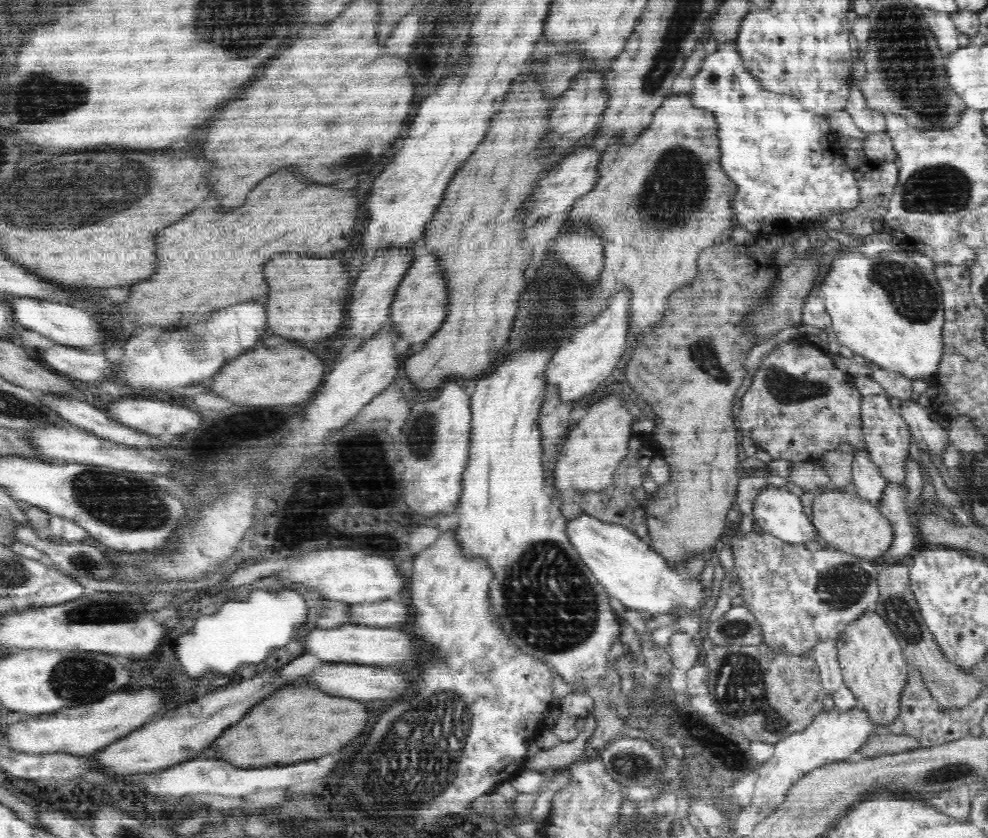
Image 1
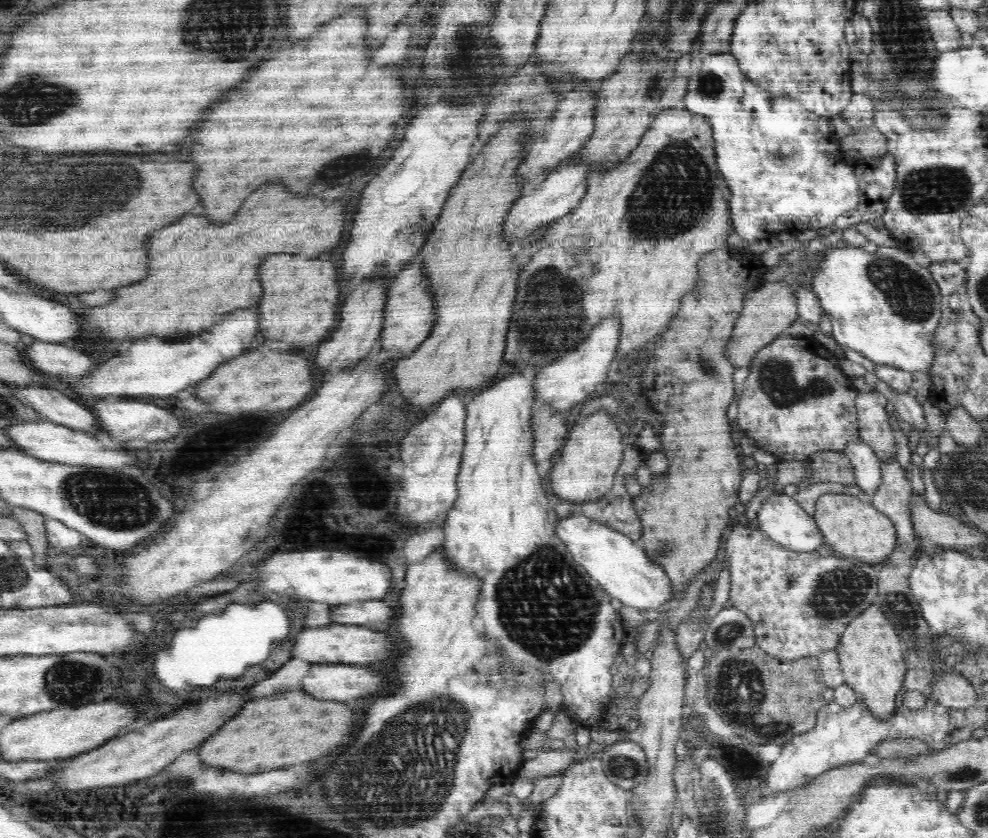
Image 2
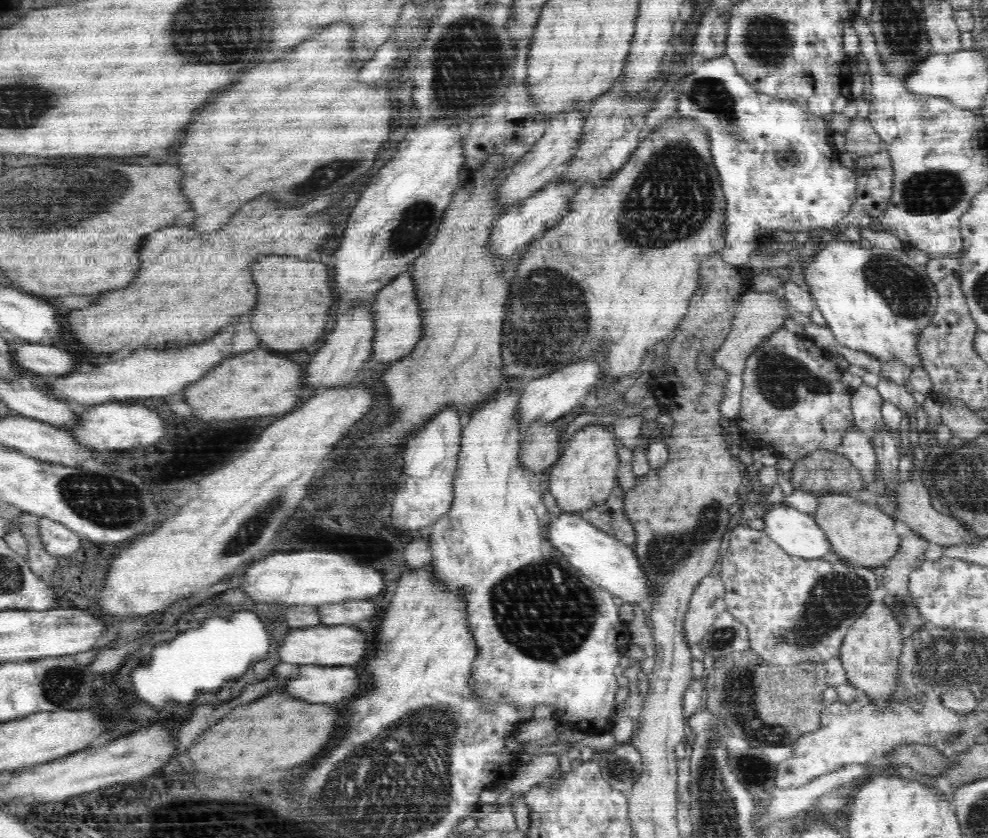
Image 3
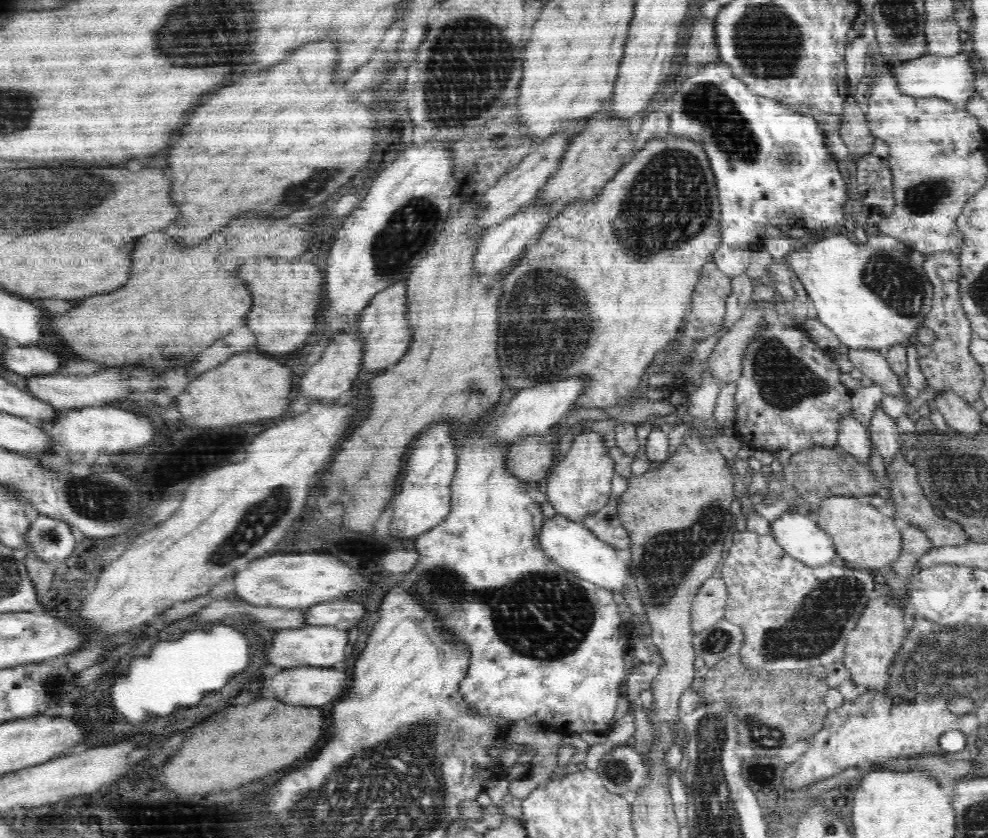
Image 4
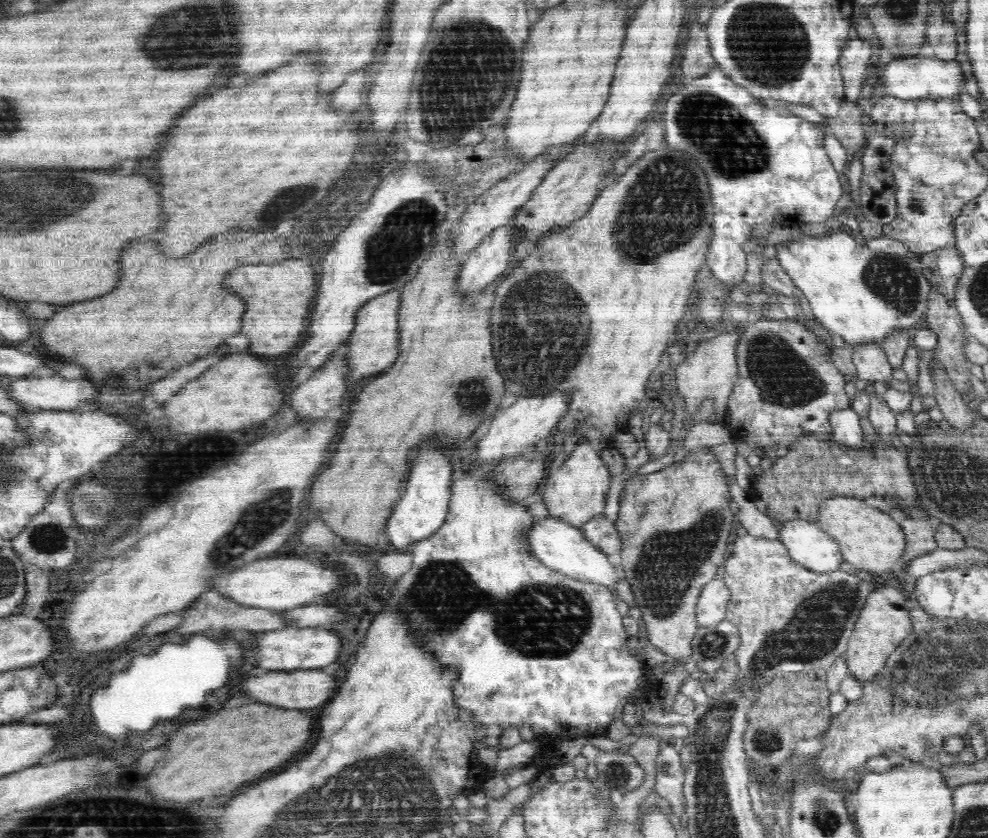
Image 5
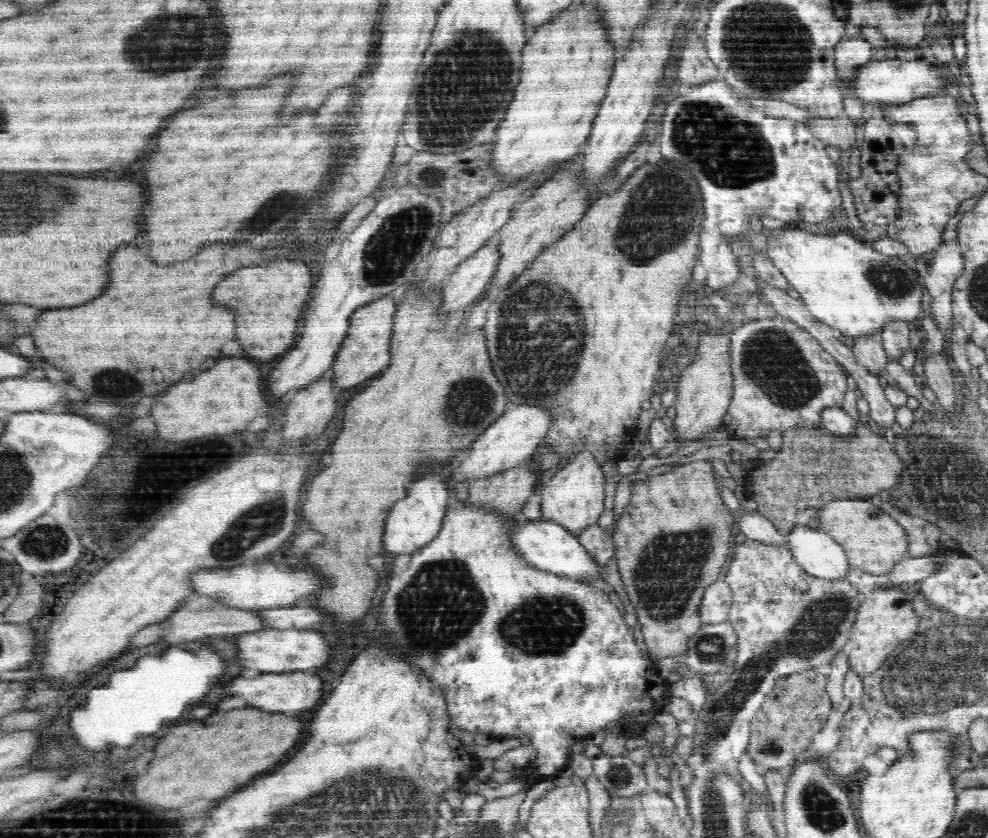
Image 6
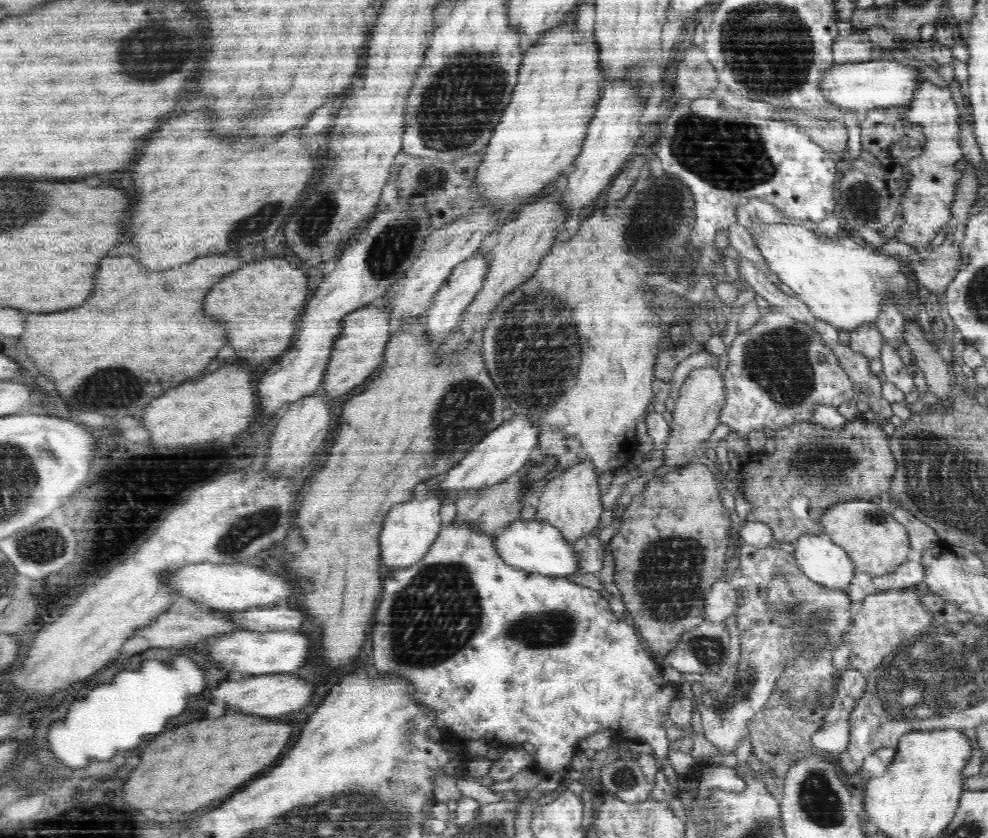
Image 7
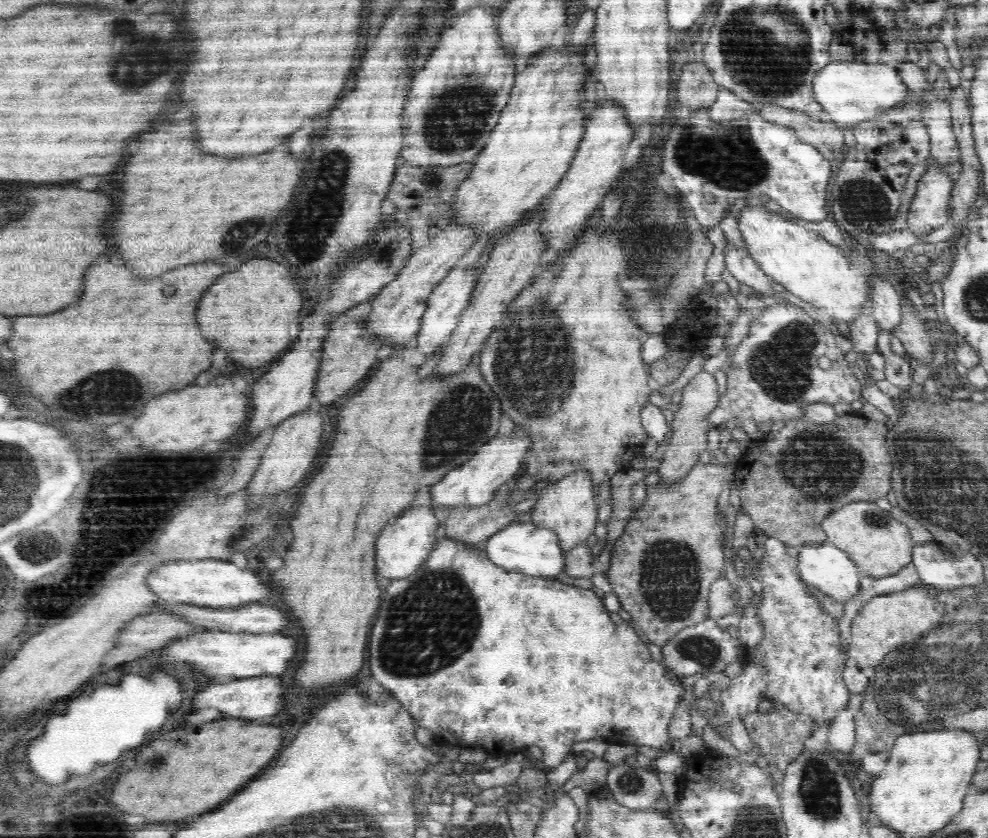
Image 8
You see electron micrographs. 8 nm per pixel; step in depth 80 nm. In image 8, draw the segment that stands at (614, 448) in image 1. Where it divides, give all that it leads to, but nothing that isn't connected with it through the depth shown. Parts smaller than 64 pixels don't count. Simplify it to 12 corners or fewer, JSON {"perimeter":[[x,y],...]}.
{"perimeter":[[590,470],[548,485],[531,510],[564,551],[595,532]]}

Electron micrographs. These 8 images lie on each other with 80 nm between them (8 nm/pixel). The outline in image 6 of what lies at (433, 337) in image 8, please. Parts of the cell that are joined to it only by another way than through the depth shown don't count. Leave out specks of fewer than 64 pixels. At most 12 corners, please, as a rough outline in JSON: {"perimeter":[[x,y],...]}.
{"perimeter":[[485,243],[446,279],[446,309],[475,306],[499,266]]}

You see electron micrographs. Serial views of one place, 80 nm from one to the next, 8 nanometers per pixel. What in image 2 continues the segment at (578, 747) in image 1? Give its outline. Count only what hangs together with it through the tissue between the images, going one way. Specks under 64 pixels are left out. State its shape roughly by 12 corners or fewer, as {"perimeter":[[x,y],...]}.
{"perimeter":[[577,746],[539,750],[524,761],[517,780],[557,774],[572,764]]}

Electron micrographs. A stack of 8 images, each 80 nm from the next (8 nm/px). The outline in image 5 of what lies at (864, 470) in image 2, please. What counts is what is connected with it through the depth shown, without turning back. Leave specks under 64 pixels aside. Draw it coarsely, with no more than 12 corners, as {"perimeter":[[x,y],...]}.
{"perimeter":[[852,407],[830,414],[832,439],[866,447],[860,417]]}

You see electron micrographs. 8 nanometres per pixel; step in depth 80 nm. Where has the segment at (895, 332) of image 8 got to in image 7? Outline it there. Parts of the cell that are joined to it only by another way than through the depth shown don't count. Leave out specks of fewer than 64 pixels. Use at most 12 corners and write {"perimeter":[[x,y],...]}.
{"perimeter":[[917,320],[903,337],[929,390],[947,399],[955,385]]}

